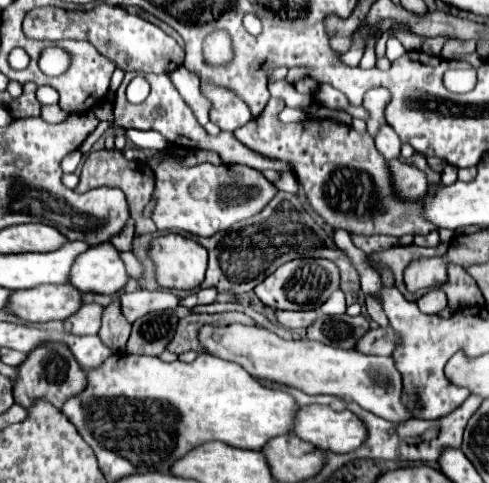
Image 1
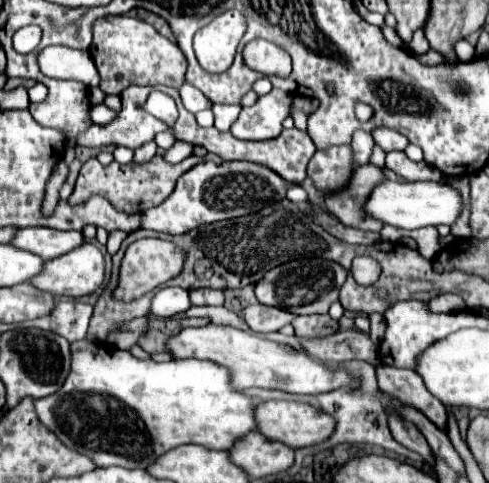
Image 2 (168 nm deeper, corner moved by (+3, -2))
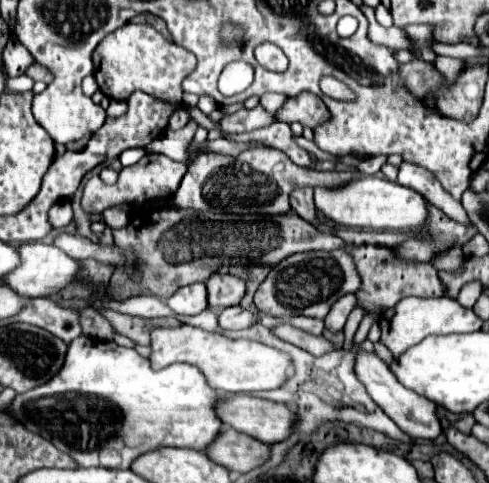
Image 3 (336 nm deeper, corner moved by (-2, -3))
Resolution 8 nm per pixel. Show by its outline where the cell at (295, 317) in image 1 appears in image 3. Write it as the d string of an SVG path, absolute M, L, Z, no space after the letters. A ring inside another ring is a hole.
M242 306L224 308L218 316L218 324L226 330L242 330L242 328L250 328L258 322L260 322L260 316L252 314L250 310L244 310Z

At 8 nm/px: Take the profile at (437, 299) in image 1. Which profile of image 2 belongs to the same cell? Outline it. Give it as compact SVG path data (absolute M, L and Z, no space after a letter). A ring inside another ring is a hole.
M453 293L431 299L429 307L431 307L431 311L439 311L439 313L453 313L453 311L465 311L467 309L465 301Z

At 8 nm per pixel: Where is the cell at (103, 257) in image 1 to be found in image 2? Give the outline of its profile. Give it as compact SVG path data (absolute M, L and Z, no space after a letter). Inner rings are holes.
M83 243L81 247L57 257L57 259L45 261L45 271L41 271L41 275L37 275L37 279L33 279L31 283L33 283L33 287L37 287L41 291L49 291L55 297L81 297L81 295L93 293L101 285L103 275L105 275L103 253L95 245Z

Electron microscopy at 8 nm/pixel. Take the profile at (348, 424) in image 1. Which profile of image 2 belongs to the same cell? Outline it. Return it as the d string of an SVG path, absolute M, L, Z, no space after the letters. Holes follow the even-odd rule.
M265 401L255 407L255 417L257 417L257 431L273 441L281 441L287 447L307 447L321 443L329 439L333 433L335 421L331 415L325 415L323 411L317 411L317 407L311 407L307 403L297 403L297 401Z

